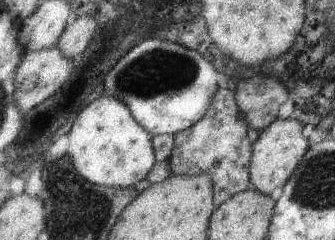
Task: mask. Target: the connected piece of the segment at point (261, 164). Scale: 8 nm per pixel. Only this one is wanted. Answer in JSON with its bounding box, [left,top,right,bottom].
[251,119,309,195]

